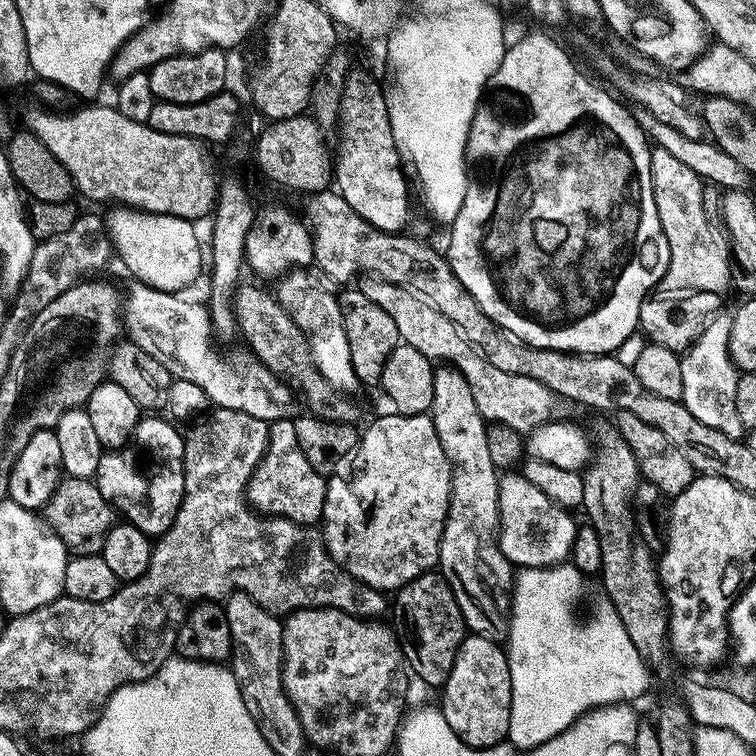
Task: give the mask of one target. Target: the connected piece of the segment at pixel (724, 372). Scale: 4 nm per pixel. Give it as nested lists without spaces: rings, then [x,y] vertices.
[[[716,318],[705,327],[695,344],[680,356],[682,366],[682,401],[686,409],[706,422],[706,426],[714,426],[714,430],[722,430],[735,440],[744,440],[746,429],[738,418],[735,405],[735,391],[740,387],[741,377],[728,353],[729,321]]]

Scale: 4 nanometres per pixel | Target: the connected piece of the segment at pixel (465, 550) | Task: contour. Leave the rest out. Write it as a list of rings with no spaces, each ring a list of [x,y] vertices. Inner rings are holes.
[[[456,454],[450,461],[450,502],[440,543],[438,572],[444,576],[457,599],[467,631],[500,642],[508,635],[510,597],[514,592],[514,566],[502,554],[498,539],[498,486],[501,473],[486,454]]]

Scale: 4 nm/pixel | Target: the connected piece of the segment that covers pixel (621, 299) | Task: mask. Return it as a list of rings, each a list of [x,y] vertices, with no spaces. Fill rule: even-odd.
[[[636,120],[634,121],[634,130],[618,130],[618,128],[614,128],[614,130],[624,138],[626,146],[630,148],[630,152],[634,156],[634,162],[638,166],[638,172],[640,172],[640,180],[642,180],[642,200],[644,200],[642,208],[644,208],[644,216],[642,216],[642,224],[640,224],[640,232],[638,232],[638,252],[640,254],[632,262],[632,266],[626,270],[626,274],[622,276],[622,280],[620,280],[620,284],[616,288],[614,300],[610,300],[608,308],[600,310],[598,314],[594,314],[592,318],[580,322],[578,326],[560,332],[560,336],[552,336],[552,340],[548,340],[548,336],[540,336],[540,340],[536,340],[536,347],[552,348],[554,351],[577,354],[615,353],[626,342],[628,336],[632,332],[637,331],[640,323],[642,302],[655,288],[656,283],[664,277],[668,269],[670,246],[666,242],[666,234],[662,230],[662,222],[658,214],[658,206],[654,202],[654,190],[652,189],[652,179],[650,178],[650,158],[652,157],[650,140]],[[638,146],[642,150],[640,152],[642,160],[638,160]],[[642,174],[646,174],[646,176],[642,176]]]

